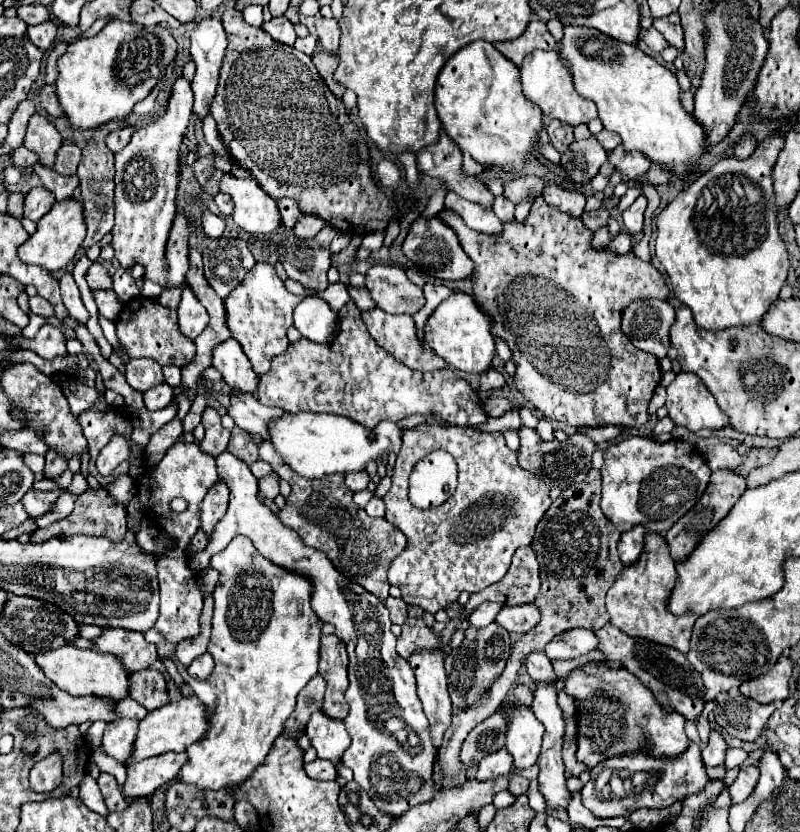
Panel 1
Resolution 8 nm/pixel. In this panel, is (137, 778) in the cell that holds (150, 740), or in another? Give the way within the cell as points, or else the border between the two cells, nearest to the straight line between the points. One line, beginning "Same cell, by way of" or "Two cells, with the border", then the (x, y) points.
Two cells, with the border (127, 767), (129, 765), (132, 765), (134, 762), (141, 762), (151, 757), (160, 756), (160, 754), (167, 754), (172, 752), (185, 752)

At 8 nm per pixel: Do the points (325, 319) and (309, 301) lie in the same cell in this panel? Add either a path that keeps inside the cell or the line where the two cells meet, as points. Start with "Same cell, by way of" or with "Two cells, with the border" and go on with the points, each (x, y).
Same cell, by way of (316, 310)

